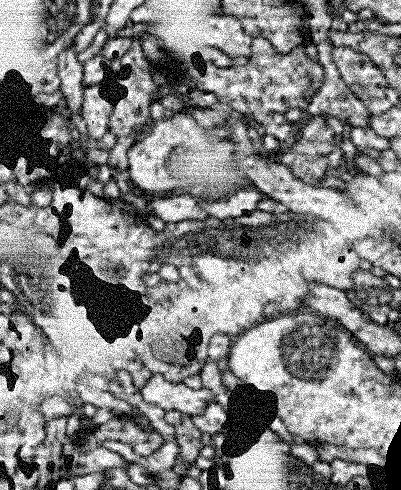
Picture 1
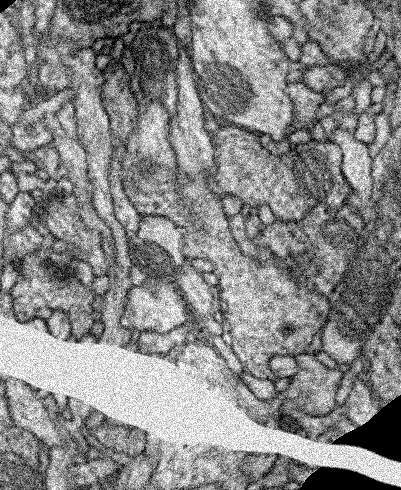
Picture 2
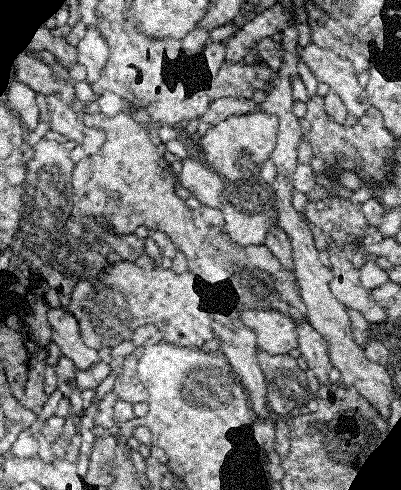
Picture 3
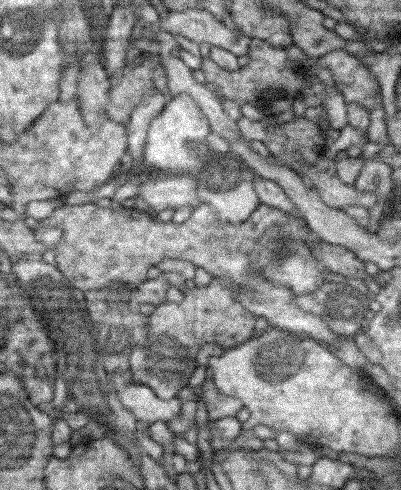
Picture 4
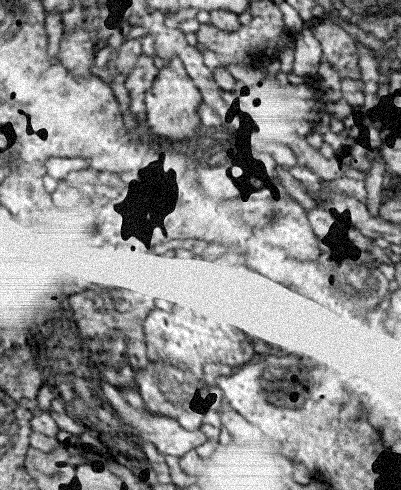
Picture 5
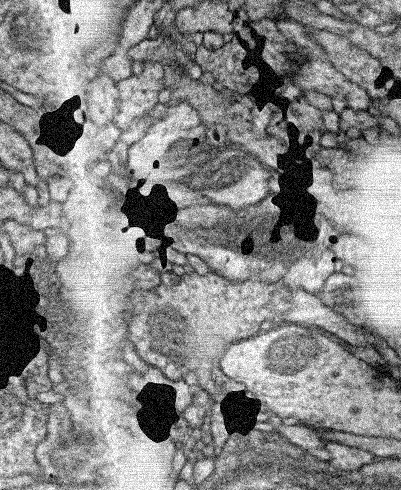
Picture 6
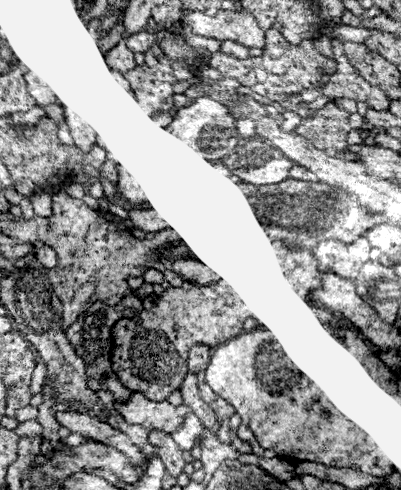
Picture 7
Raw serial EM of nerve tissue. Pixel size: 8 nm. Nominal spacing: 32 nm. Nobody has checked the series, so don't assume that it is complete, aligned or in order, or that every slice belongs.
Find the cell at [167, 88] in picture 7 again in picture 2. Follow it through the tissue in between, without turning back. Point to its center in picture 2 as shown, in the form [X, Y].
[129, 441]

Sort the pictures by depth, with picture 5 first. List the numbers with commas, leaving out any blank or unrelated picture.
5, 2, 4, 3, 6, 7, 1

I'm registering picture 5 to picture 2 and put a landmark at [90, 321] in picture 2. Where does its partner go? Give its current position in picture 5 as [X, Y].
[204, 41]

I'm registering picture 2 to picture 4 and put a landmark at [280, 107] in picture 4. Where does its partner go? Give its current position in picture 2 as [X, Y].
[60, 255]

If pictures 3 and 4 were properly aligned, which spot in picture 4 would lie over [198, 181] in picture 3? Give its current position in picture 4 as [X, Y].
[170, 196]

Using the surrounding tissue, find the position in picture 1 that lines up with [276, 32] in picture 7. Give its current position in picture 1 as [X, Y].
[263, 39]

